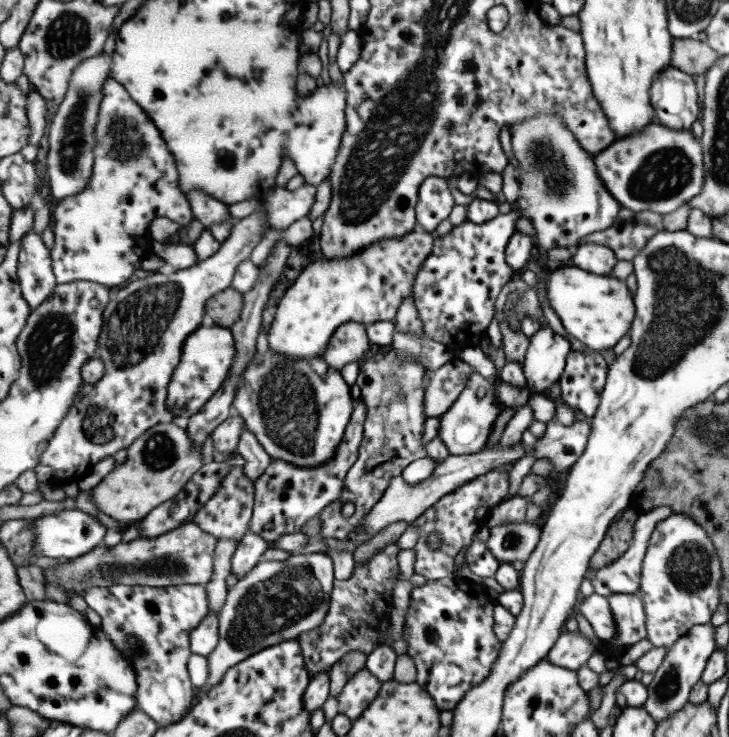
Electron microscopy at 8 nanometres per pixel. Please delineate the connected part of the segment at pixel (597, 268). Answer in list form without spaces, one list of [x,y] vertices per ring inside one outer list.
[[[591,242],[577,246],[569,263],[593,274],[611,275],[617,262],[618,256],[610,246]]]

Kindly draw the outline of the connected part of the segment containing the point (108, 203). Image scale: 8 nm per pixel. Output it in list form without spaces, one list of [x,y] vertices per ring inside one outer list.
[[[113,78],[105,83],[103,102],[95,127],[95,164],[92,178],[86,190],[67,199],[59,199],[52,214],[52,229],[55,236],[52,248],[52,264],[58,284],[89,280],[109,287],[127,284],[133,272],[141,269],[141,263],[153,254],[151,222],[165,216],[181,226],[189,226],[196,219],[190,200],[182,192],[177,172],[177,160],[167,150],[159,128],[143,112],[143,108],[131,98],[123,84]]]

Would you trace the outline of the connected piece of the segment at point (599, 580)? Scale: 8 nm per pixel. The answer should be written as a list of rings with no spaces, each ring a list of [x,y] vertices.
[[[659,506],[650,513],[637,515],[637,522],[635,522],[634,528],[634,541],[631,543],[630,549],[622,557],[619,557],[617,561],[610,562],[610,565],[607,565],[606,568],[593,569],[590,566],[590,569],[587,571],[587,578],[594,587],[594,593],[607,598],[616,593],[639,594],[643,561],[649,548],[649,541],[653,538],[654,528],[659,525],[659,522],[667,520],[669,516],[672,516],[672,513],[671,507]]]

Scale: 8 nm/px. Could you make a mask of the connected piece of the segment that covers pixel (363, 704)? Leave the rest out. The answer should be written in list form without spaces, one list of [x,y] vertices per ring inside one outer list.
[[[366,669],[360,670],[343,687],[342,694],[338,697],[338,712],[356,721],[366,712],[381,690],[382,687],[373,673]]]

